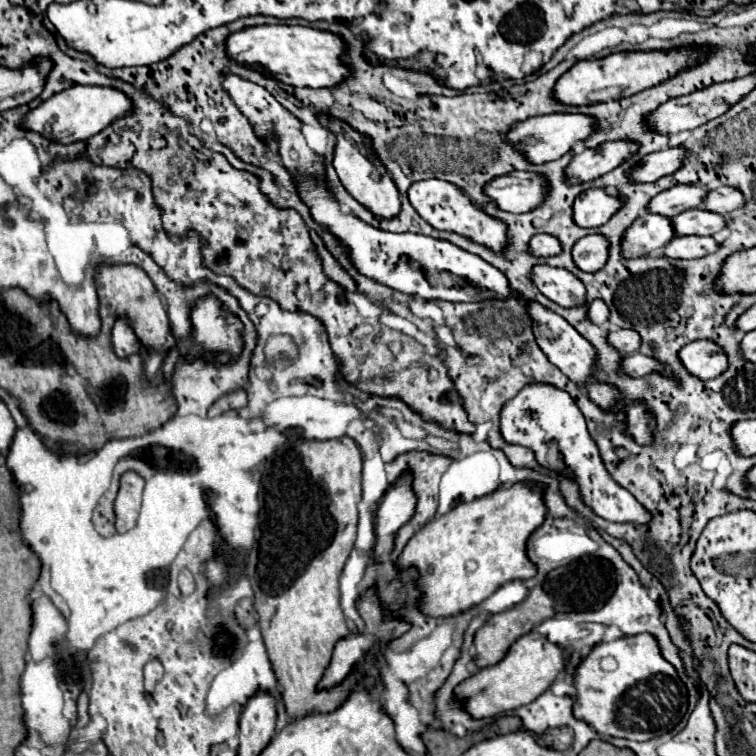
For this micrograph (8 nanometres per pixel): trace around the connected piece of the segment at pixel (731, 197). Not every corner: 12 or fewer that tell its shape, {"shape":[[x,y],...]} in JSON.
{"shape":[[720,184],[712,188],[704,208],[730,214],[744,198],[740,188]]}

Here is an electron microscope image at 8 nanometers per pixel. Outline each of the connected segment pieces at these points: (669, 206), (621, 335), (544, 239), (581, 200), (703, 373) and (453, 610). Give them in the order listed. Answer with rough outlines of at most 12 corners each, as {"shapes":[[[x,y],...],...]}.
{"shapes":[[[678,184],[652,198],[648,212],[678,216],[696,208],[710,188]],[[616,328],[608,342],[624,354],[642,346],[640,334],[632,328]],[[536,234],[530,252],[536,256],[556,256],[562,244],[552,234]],[[584,190],[574,202],[576,224],[598,228],[622,206],[620,192]],[[696,340],[680,350],[690,374],[710,380],[728,370],[724,348]],[[498,488],[432,518],[400,564],[428,616],[538,574],[544,490]]]}

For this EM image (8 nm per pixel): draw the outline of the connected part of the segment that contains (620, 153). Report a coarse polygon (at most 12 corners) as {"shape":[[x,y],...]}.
{"shape":[[634,140],[582,150],[568,166],[568,180],[594,180],[638,152]]}

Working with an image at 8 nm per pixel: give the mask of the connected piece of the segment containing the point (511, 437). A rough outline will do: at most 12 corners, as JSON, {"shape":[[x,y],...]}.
{"shape":[[522,388],[500,412],[504,440],[548,468],[556,442],[584,502],[612,522],[652,514],[609,475],[562,388]]}

